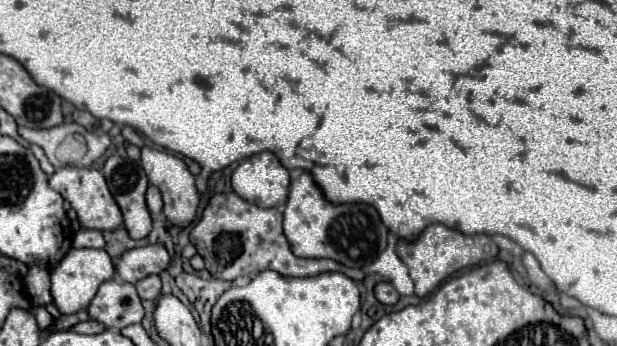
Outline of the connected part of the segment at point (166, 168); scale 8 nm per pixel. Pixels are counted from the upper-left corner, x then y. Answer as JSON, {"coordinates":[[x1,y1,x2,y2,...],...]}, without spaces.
{"coordinates":[[145,146,141,150,141,164,143,170,149,178,149,182,153,186,159,188,161,196,163,196,163,214,167,220,167,226,183,230,187,228,195,216,197,216,197,208,199,208,199,192,195,188,195,180,191,176,191,172,187,170,185,162,177,155,165,150,157,150,155,148]]}

